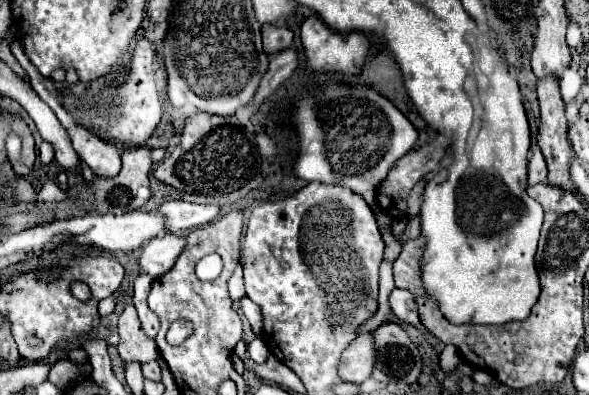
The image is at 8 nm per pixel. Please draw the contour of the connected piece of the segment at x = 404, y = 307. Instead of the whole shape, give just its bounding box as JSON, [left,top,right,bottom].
[389,289,427,333]

